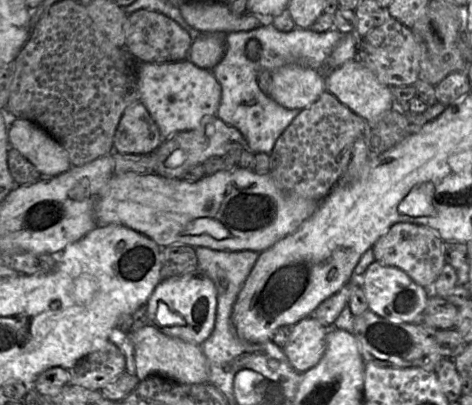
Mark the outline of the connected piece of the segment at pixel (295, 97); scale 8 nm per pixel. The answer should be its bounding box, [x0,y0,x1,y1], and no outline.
[270,63,326,109]

